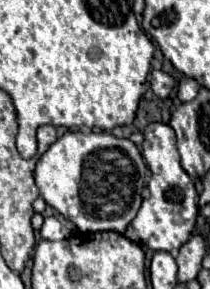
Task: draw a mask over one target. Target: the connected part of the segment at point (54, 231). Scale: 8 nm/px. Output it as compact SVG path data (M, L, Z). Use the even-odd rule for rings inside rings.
M46 218L42 230L40 230L40 236L46 238L46 240L64 240L68 236L76 234L76 228L70 228L66 224L62 224L58 218Z

